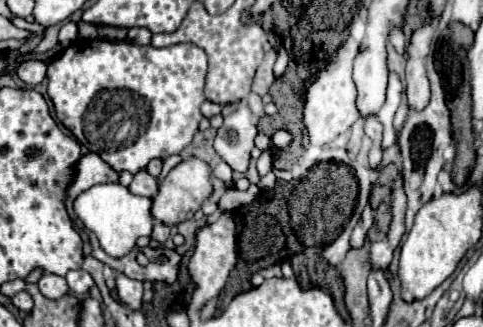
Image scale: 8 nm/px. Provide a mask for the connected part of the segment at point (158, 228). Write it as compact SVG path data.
M155 222L153 232L151 232L151 238L157 240L157 242L161 242L161 244L165 244L169 240L169 236L171 236L171 228L165 226L165 224L161 224L161 222Z

